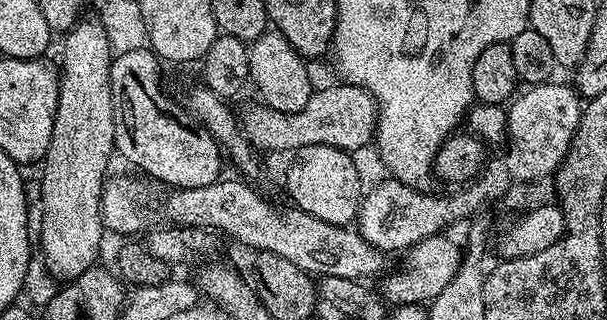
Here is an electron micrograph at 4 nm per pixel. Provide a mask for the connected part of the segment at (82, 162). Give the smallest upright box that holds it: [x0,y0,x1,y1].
[40,17,115,281]

